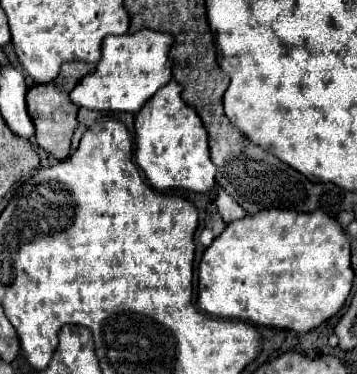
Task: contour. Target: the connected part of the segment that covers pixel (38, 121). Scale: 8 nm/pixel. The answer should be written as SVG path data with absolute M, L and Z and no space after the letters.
M68 61L62 65L62 73L58 75L56 81L52 83L42 83L42 85L34 85L28 95L26 95L26 103L28 103L28 111L32 117L32 123L36 127L36 141L38 145L52 153L56 159L66 159L70 155L70 139L74 135L74 129L78 125L76 115L78 115L78 107L72 105L70 101L70 91L76 87L76 83L86 77L88 73L94 73L96 65L94 63L84 63L84 61Z

